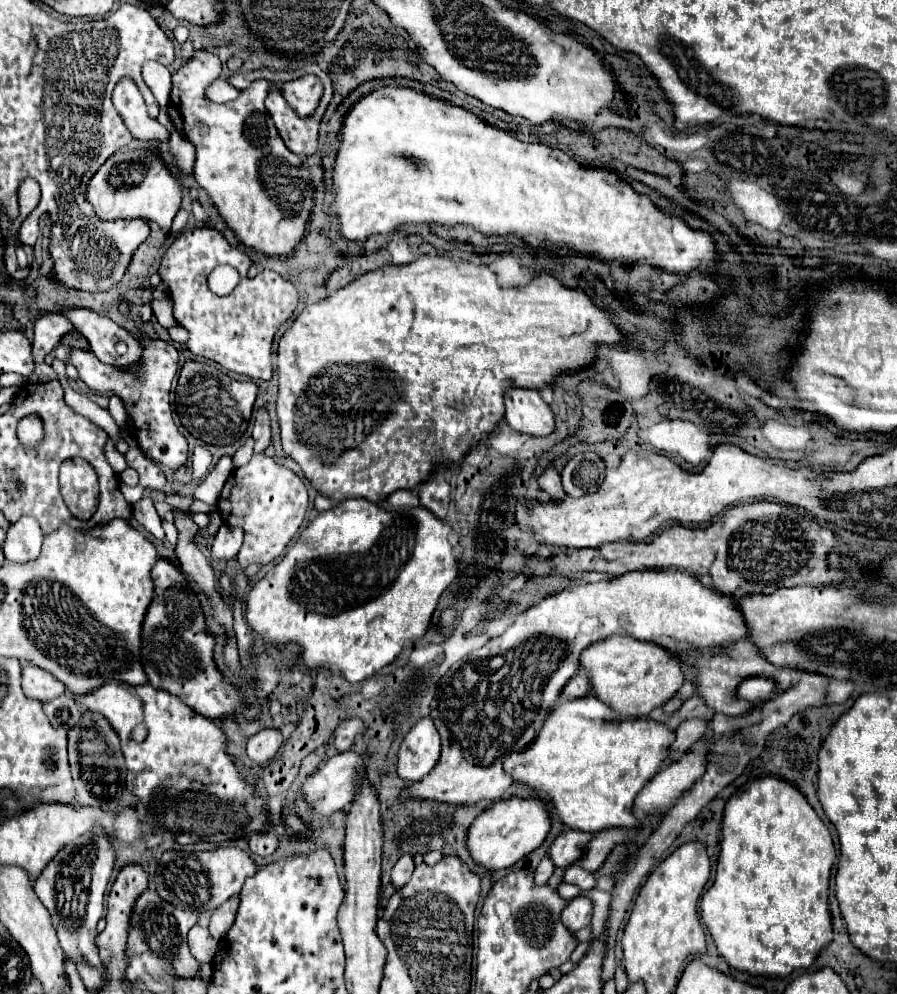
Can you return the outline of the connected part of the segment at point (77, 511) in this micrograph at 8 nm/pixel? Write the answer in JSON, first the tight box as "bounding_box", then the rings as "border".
{"bounding_box":[59,458,99,520],"border":[[[69,458],[61,464],[59,484],[61,496],[71,514],[79,520],[89,520],[99,504],[99,482],[95,470],[81,458]]]}

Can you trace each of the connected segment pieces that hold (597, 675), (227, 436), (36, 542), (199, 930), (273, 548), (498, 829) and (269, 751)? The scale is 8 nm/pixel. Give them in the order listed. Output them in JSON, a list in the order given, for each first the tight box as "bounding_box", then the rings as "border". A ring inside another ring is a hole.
[{"bounding_box":[581,634,685,718],"border":[[[611,634],[597,640],[581,654],[581,668],[587,670],[593,694],[603,700],[621,718],[643,718],[653,708],[663,706],[679,692],[685,676],[677,654],[655,642],[641,642],[631,636]]]},{"bounding_box":[175,362,257,446],"border":[[[185,362],[175,388],[175,410],[191,436],[205,444],[227,446],[231,438],[241,438],[247,432],[255,398],[257,386],[253,382],[237,382],[211,364]]]},{"bounding_box":[3,516,43,562],"border":[[[23,516],[9,528],[3,544],[3,554],[11,562],[29,562],[39,556],[41,542],[43,532],[39,528],[39,522],[31,516]]]},{"bounding_box":[187,926,219,962],"border":[[[193,926],[187,934],[187,944],[191,948],[191,954],[199,960],[199,962],[211,962],[213,954],[217,952],[219,942],[209,934],[207,928],[203,926]]]},{"bounding_box":[219,454,309,566],"border":[[[255,454],[247,466],[235,468],[219,496],[219,510],[221,510],[223,520],[229,526],[243,526],[243,530],[245,530],[245,542],[239,550],[239,564],[249,566],[251,562],[259,562],[261,566],[265,566],[265,564],[273,562],[283,552],[287,542],[295,536],[295,532],[299,530],[299,526],[305,518],[305,512],[307,512],[307,502],[309,502],[307,488],[301,482],[301,478],[297,474],[293,474],[291,470],[275,464],[275,460],[271,460],[265,454]]]},{"bounding_box":[467,796,551,870],"border":[[[539,796],[497,800],[477,816],[467,834],[467,848],[473,860],[487,870],[509,868],[529,852],[537,850],[551,830],[551,816]]]},{"bounding_box":[247,730,283,764],"border":[[[261,730],[249,738],[247,756],[257,764],[265,764],[279,752],[281,742],[283,736],[279,730]]]}]

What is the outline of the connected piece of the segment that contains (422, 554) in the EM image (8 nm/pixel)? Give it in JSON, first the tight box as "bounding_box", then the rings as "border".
{"bounding_box":[245,498,457,682],"border":[[[351,498],[351,500],[343,500],[337,506],[333,506],[327,512],[321,512],[297,538],[297,542],[287,550],[287,554],[277,562],[277,566],[273,570],[269,570],[249,592],[247,596],[247,610],[245,610],[245,620],[247,626],[257,630],[259,634],[263,634],[265,642],[271,646],[285,646],[287,642],[295,642],[301,646],[301,666],[305,668],[315,668],[321,664],[327,666],[335,666],[343,672],[343,676],[349,682],[363,682],[365,678],[371,678],[373,674],[377,674],[381,668],[385,668],[387,664],[391,664],[397,654],[405,648],[405,644],[415,642],[417,638],[421,638],[427,630],[429,630],[429,620],[437,608],[439,596],[443,594],[443,590],[455,580],[457,576],[457,558],[453,554],[453,542],[451,542],[451,528],[437,520],[435,516],[431,516],[431,512],[427,512],[423,506],[417,508],[399,508],[399,510],[383,510],[381,506],[363,500],[363,498]]]}

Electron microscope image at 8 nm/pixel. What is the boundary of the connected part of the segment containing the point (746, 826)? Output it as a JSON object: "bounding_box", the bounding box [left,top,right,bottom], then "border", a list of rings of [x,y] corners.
{"bounding_box":[701,776,835,976],"border":[[[765,776],[765,778],[753,780],[737,796],[731,796],[731,800],[725,806],[721,834],[723,834],[723,840],[721,840],[721,854],[719,854],[719,862],[717,862],[715,882],[701,900],[701,918],[703,918],[705,926],[709,928],[719,954],[727,960],[727,964],[733,970],[747,972],[751,976],[789,976],[797,968],[809,968],[813,964],[813,960],[819,956],[819,952],[833,940],[831,914],[829,914],[829,876],[831,876],[831,866],[835,860],[835,846],[833,846],[831,834],[829,834],[829,828],[823,824],[823,820],[815,814],[815,810],[809,806],[805,796],[795,786],[787,784],[785,780]]]}

